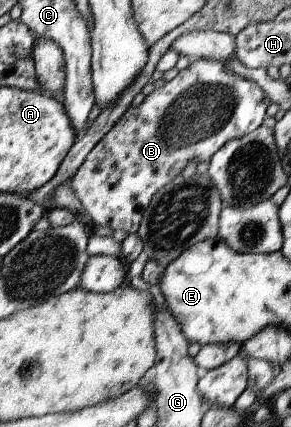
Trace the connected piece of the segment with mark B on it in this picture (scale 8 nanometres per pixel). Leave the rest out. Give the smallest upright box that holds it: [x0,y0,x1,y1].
[71,58,271,234]

